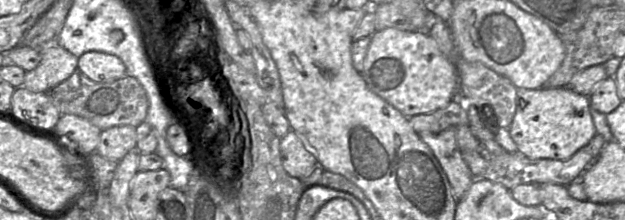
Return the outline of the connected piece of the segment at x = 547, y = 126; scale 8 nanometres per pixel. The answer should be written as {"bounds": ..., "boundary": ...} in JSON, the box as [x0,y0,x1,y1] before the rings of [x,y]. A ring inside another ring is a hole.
{"bounds":[509,86,597,160],"boundary":[[[566,86],[539,89],[518,88],[516,111],[509,126],[509,133],[518,152],[529,159],[567,160],[587,145],[597,132],[590,112],[589,97],[576,93]]]}

